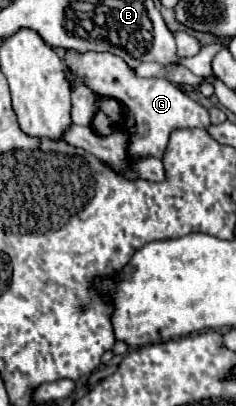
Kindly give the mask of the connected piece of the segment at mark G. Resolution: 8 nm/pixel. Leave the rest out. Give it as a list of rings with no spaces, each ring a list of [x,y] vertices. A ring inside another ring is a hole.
[[[65,52],[65,66],[95,94],[113,96],[133,112],[137,122],[137,132],[131,136],[129,144],[129,156],[133,158],[161,158],[169,142],[169,134],[175,128],[207,128],[211,124],[209,112],[201,104],[185,96],[177,86],[161,78],[139,78],[135,70],[125,64],[125,60],[109,52]]]

